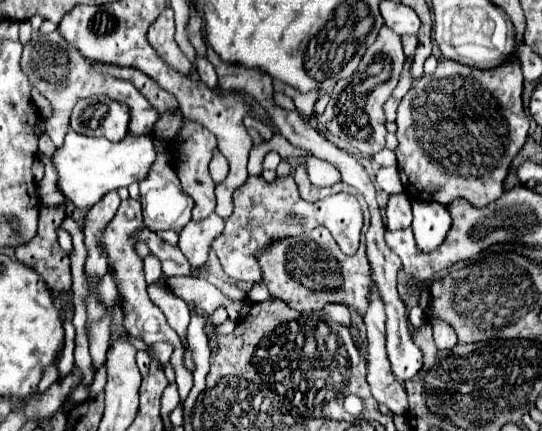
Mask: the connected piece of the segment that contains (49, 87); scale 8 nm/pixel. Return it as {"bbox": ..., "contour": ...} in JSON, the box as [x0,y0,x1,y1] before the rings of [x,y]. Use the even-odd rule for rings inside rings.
{"bbox":[21,31,161,147],"contour":[[[33,31],[33,39],[31,43],[23,49],[23,57],[21,57],[21,67],[29,77],[29,83],[33,87],[37,87],[41,91],[41,95],[45,95],[51,105],[53,105],[53,117],[49,117],[45,121],[45,133],[51,137],[51,141],[55,143],[55,147],[59,147],[63,143],[63,137],[67,133],[67,119],[71,115],[73,105],[83,99],[83,97],[91,97],[95,93],[105,93],[111,99],[129,105],[131,109],[131,123],[129,123],[129,131],[131,133],[147,133],[155,127],[155,123],[159,121],[161,113],[143,97],[143,93],[131,83],[131,81],[123,81],[123,79],[115,79],[109,75],[101,75],[95,73],[89,67],[91,61],[83,59],[77,49],[69,47],[63,37],[55,31],[51,35],[41,35],[37,31]]]}

